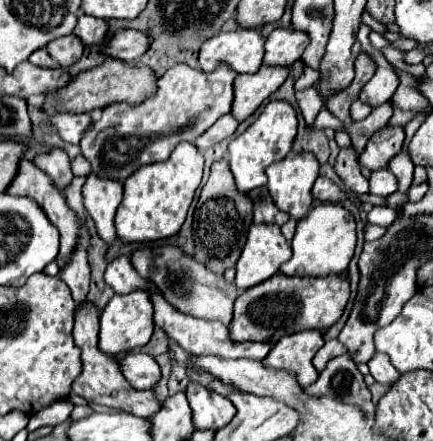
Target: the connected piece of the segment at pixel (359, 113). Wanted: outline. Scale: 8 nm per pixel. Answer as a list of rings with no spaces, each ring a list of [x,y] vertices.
[[[356,99],[350,107],[350,115],[354,121],[360,121],[366,118],[372,111],[368,105],[364,105],[359,99]]]

